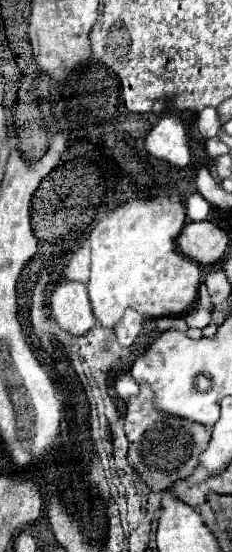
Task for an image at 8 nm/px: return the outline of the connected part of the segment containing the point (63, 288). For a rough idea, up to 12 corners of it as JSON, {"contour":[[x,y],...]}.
{"contour":[[63,281],[51,293],[51,313],[71,335],[95,325],[87,287]]}

